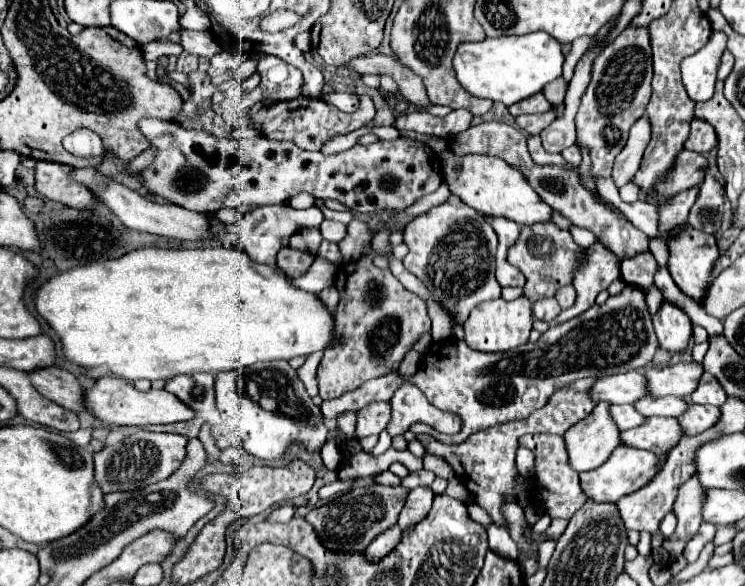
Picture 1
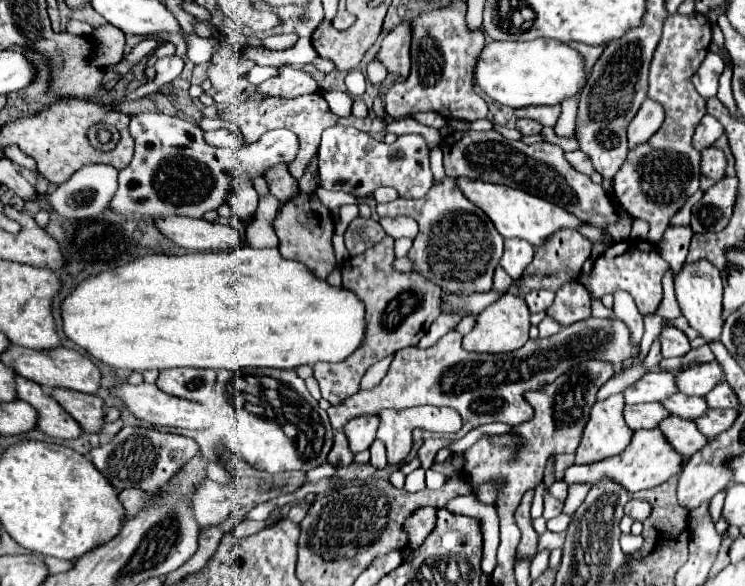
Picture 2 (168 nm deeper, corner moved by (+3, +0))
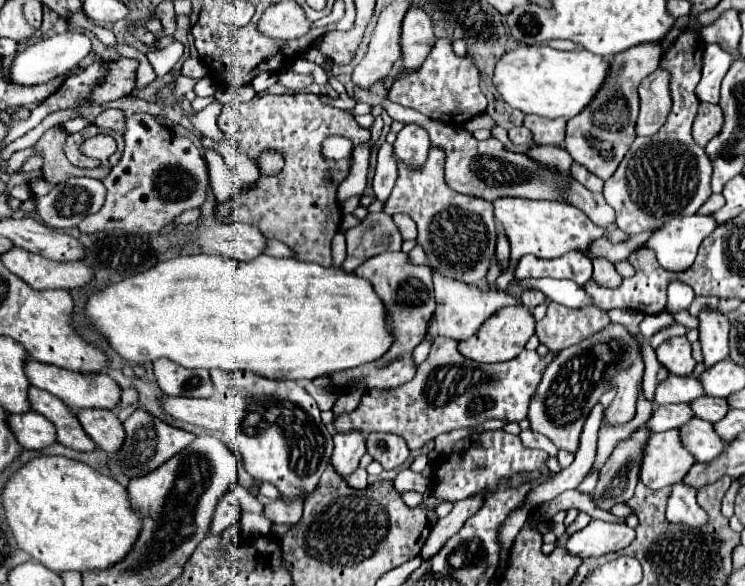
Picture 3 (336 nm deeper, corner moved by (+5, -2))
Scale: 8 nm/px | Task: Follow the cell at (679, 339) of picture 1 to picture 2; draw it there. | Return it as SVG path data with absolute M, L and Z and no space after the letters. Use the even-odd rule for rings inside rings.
M663 324L661 334L659 334L659 342L661 342L663 358L685 356L691 350L689 338L681 330L677 330L673 324Z

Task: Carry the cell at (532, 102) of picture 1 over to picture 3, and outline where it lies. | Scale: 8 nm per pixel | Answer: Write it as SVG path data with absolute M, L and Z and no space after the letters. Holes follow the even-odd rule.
M525 116L523 126L533 134L535 146L547 146L547 144L563 146L563 138L565 138L565 120L563 118L547 120L547 118Z

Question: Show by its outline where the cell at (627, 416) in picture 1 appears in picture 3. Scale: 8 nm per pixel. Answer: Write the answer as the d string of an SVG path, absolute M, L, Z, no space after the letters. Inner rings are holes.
M667 404L667 406L659 406L659 410L653 412L647 426L651 428L651 432L663 432L671 428L681 428L691 418L695 418L695 414L689 404Z

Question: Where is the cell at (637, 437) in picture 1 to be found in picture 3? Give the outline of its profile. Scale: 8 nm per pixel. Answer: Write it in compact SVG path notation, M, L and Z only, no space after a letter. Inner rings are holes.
M693 418L687 426L681 428L681 440L685 448L695 454L697 462L709 462L727 448L727 444L715 434L713 424L699 418Z

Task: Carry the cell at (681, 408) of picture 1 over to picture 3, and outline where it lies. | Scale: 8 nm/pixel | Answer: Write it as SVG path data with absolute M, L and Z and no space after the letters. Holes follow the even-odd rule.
M711 396L693 400L691 408L697 418L707 422L719 422L729 412L729 404L725 398L711 398Z

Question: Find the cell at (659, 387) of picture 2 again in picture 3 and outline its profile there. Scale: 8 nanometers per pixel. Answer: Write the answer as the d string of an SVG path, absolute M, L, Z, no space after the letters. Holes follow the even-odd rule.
M669 376L663 380L655 392L655 404L681 404L681 402L693 402L695 398L707 396L703 390L703 384L697 376Z

